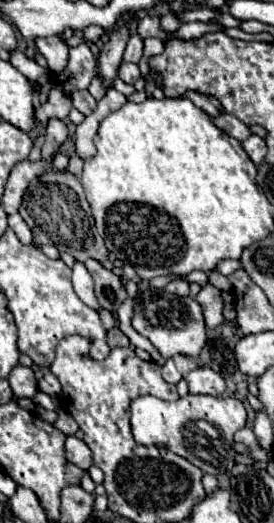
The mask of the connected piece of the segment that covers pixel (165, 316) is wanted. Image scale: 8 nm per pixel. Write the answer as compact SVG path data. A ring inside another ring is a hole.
M143 290L133 304L133 318L131 326L145 338L151 340L155 350L163 358L171 358L175 354L185 354L185 356L199 356L201 348L207 342L207 332L205 332L205 320L201 306L193 298L183 298L177 294L169 294L165 290Z

